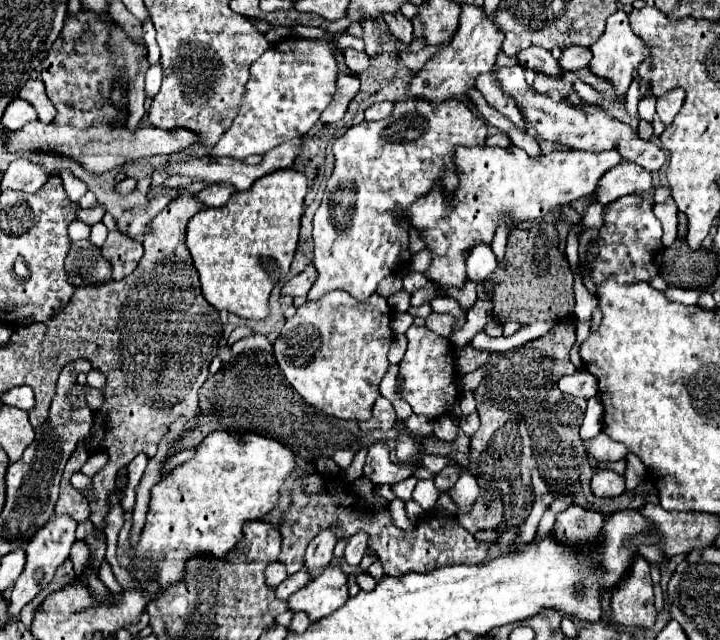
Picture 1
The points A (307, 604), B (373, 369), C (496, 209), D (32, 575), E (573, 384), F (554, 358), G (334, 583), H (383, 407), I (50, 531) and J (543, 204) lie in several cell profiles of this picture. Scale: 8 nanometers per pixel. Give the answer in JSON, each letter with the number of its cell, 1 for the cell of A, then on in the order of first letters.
{"A":1,"B":2,"C":3,"D":4,"E":5,"F":6,"G":1,"H":7,"I":4,"J":3}

